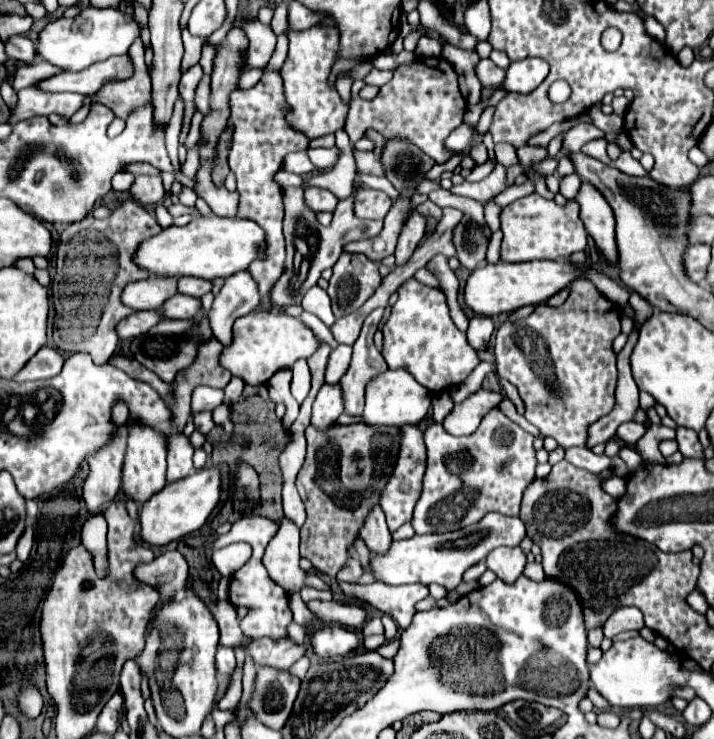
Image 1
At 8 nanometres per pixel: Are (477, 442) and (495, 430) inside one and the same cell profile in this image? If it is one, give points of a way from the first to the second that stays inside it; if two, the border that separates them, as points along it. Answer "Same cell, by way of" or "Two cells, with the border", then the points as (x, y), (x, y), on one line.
Same cell, by way of (492, 444)

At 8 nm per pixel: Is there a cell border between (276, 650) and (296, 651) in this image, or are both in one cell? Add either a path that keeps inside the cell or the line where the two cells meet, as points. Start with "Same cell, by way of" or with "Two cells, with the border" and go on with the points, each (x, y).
Same cell, by way of (289, 653)

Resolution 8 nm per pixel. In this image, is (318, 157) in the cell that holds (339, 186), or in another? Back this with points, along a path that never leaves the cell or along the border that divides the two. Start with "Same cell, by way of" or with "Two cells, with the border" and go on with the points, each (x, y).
Two cells, with the border (318, 171), (330, 169), (331, 167), (334, 167), (337, 164), (337, 161), (339, 161), (339, 157), (341, 154), (341, 150), (337, 146), (335, 146)

